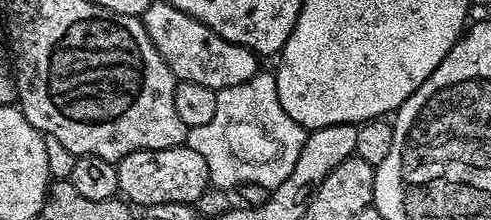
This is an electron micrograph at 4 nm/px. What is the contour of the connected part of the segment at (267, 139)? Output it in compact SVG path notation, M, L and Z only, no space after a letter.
M259 72L252 76L252 80L244 80L244 84L232 84L232 88L218 91L212 120L208 124L189 127L185 145L190 146L192 152L200 152L200 156L204 156L204 164L208 164L210 173L210 186L230 192L242 185L273 188L288 180L292 168L296 168L296 160L300 160L306 136L303 123L292 120L292 116L284 112L284 104L280 104L277 77L273 73Z

